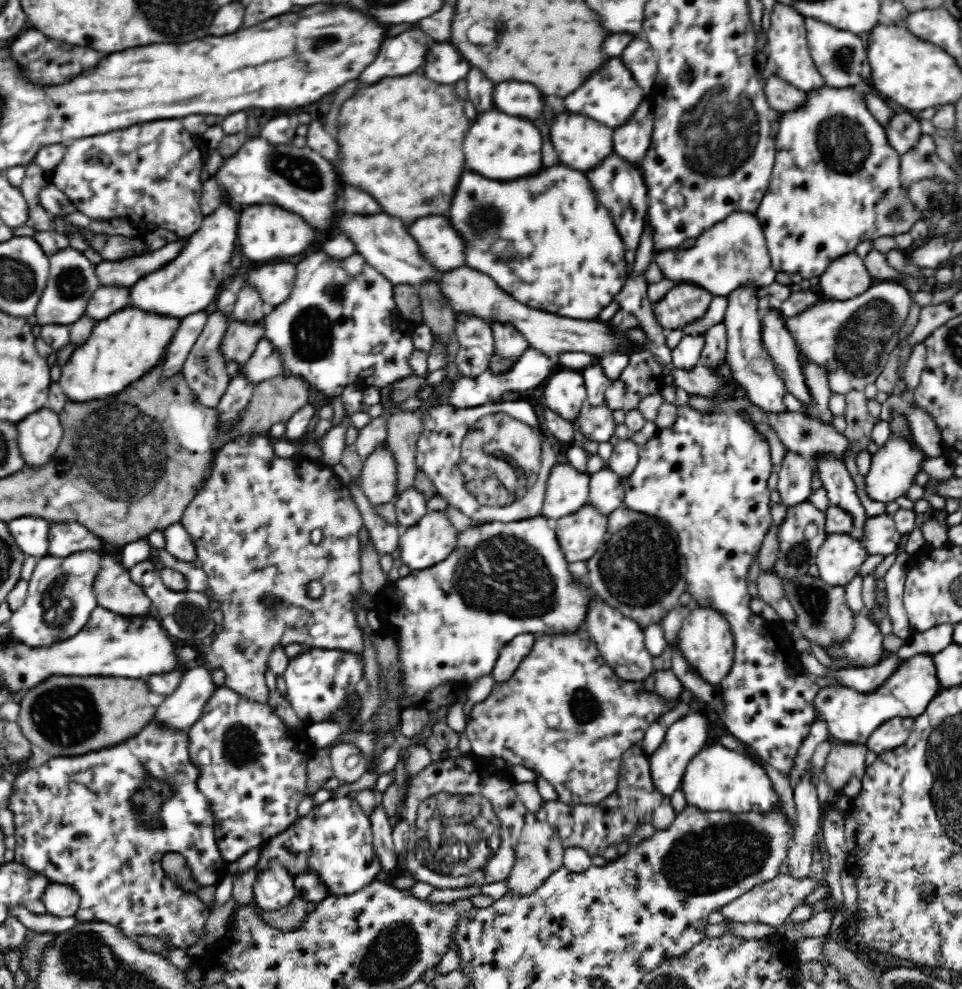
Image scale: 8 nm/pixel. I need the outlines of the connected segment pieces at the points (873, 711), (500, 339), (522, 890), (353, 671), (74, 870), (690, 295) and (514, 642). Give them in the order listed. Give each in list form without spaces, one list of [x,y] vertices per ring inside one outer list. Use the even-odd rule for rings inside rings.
[[[918,652],[910,658],[898,658],[896,670],[870,693],[858,693],[844,685],[820,689],[814,699],[815,714],[828,723],[831,740],[836,743],[865,746],[872,732],[881,724],[896,717],[915,719],[942,690],[935,665],[935,654]]]
[[[501,320],[490,322],[493,333],[495,352],[508,360],[517,360],[530,347],[524,335],[516,330],[516,326]]]
[[[528,811],[525,815],[524,829],[516,848],[514,866],[508,874],[506,882],[508,891],[506,894],[520,896],[521,898],[532,896],[553,872],[563,866],[563,852],[564,847],[562,847],[562,841],[560,841],[557,830],[546,822],[538,821],[535,814]]]
[[[325,648],[306,649],[289,660],[282,674],[286,684],[284,696],[296,714],[308,723],[330,720],[330,714],[346,702],[346,696],[362,692],[362,664],[354,653]]]
[[[152,722],[130,739],[126,739],[124,742],[108,749],[99,749],[78,758],[52,757],[40,767],[30,767],[28,772],[24,772],[22,776],[18,776],[12,782],[14,784],[14,794],[9,800],[10,804],[6,807],[14,814],[14,823],[16,823],[16,829],[13,834],[16,839],[15,849],[13,850],[15,852],[15,861],[26,865],[34,872],[43,874],[52,883],[69,885],[74,891],[78,892],[80,904],[75,917],[80,923],[89,921],[108,923],[118,927],[129,938],[135,939],[144,935],[159,936],[164,941],[172,942],[175,948],[187,950],[204,936],[206,920],[208,920],[210,911],[208,911],[208,905],[198,899],[196,894],[177,887],[170,878],[164,876],[164,870],[160,866],[162,856],[166,852],[180,853],[186,859],[188,866],[190,866],[193,878],[202,886],[218,885],[224,876],[228,874],[226,870],[227,861],[220,855],[218,845],[216,845],[216,837],[214,837],[213,810],[204,801],[204,796],[197,790],[198,776],[199,768],[194,767],[189,760],[187,731],[178,731],[178,729],[170,731],[170,729],[158,727]]]
[[[677,285],[653,304],[653,316],[667,331],[682,329],[684,324],[704,317],[713,297],[699,286]]]
[[[521,634],[504,645],[504,648],[500,650],[498,662],[495,664],[496,668],[493,668],[491,672],[495,683],[506,682],[514,674],[518,664],[532,650],[536,639],[535,635],[528,636],[528,634]]]

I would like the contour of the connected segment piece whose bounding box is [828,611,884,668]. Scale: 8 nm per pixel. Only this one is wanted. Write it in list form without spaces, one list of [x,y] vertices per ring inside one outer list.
[[[863,612],[855,613],[853,633],[843,645],[836,645],[828,653],[834,658],[846,658],[860,668],[876,665],[882,654],[882,633]]]

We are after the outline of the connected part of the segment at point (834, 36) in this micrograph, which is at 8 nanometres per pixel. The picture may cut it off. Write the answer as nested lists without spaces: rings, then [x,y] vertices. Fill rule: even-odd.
[[[805,18],[805,23],[811,57],[828,87],[860,86],[860,82],[870,78],[870,66],[866,62],[866,44],[862,38],[858,38],[856,34],[850,34],[850,32],[842,32],[829,24],[812,20],[812,18]]]

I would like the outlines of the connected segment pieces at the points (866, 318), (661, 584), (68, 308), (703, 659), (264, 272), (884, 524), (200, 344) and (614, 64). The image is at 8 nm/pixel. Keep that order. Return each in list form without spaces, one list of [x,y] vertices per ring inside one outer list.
[[[878,281],[868,292],[854,300],[834,300],[821,298],[816,304],[800,314],[785,318],[785,328],[790,332],[800,362],[814,363],[828,370],[828,387],[832,394],[848,394],[851,390],[863,391],[868,384],[875,384],[886,366],[888,354],[899,344],[899,333],[906,322],[913,296],[904,284],[894,281]]]
[[[622,506],[607,515],[607,530],[599,550],[587,560],[588,586],[606,605],[634,619],[640,628],[662,621],[673,608],[681,606],[680,596],[687,591],[686,559],[679,548],[678,533],[659,516],[630,510]]]
[[[71,246],[58,249],[54,254],[51,254],[47,286],[42,292],[35,312],[39,324],[69,325],[84,316],[94,292],[97,292],[98,288],[102,286],[98,275],[96,275],[96,268],[98,266],[90,262],[84,255],[84,251]]]
[[[697,606],[683,619],[677,641],[684,658],[710,684],[720,684],[730,672],[735,657],[735,640],[729,623],[710,606]]]
[[[276,264],[276,266],[264,266],[264,268],[261,268],[258,265],[258,270],[254,270],[251,267],[246,271],[244,276],[248,276],[250,285],[254,285],[254,287],[256,287],[256,291],[260,293],[260,297],[262,297],[263,302],[276,307],[290,297],[296,281],[296,274],[297,269],[294,264]]]
[[[889,514],[866,516],[860,540],[868,556],[894,554],[900,546],[902,533],[896,528]]]
[[[219,310],[208,315],[204,331],[200,334],[197,342],[191,349],[181,370],[189,388],[193,390],[195,396],[198,396],[199,403],[204,405],[204,407],[216,408],[230,382],[231,377],[226,371],[227,360],[224,358],[223,350],[221,350],[222,340],[224,340],[224,336],[226,336],[229,322],[230,316],[226,316]]]
[[[610,57],[606,62],[606,66],[600,68],[600,72],[596,72],[594,76],[590,76],[586,80],[586,84],[582,84],[578,88],[578,92],[570,94],[566,98],[566,108],[570,112],[581,113],[589,116],[596,122],[602,123],[616,130],[618,127],[624,126],[632,113],[638,108],[642,102],[642,98],[647,96],[643,88],[634,81],[632,73],[624,68],[622,63],[618,63],[619,57]]]

